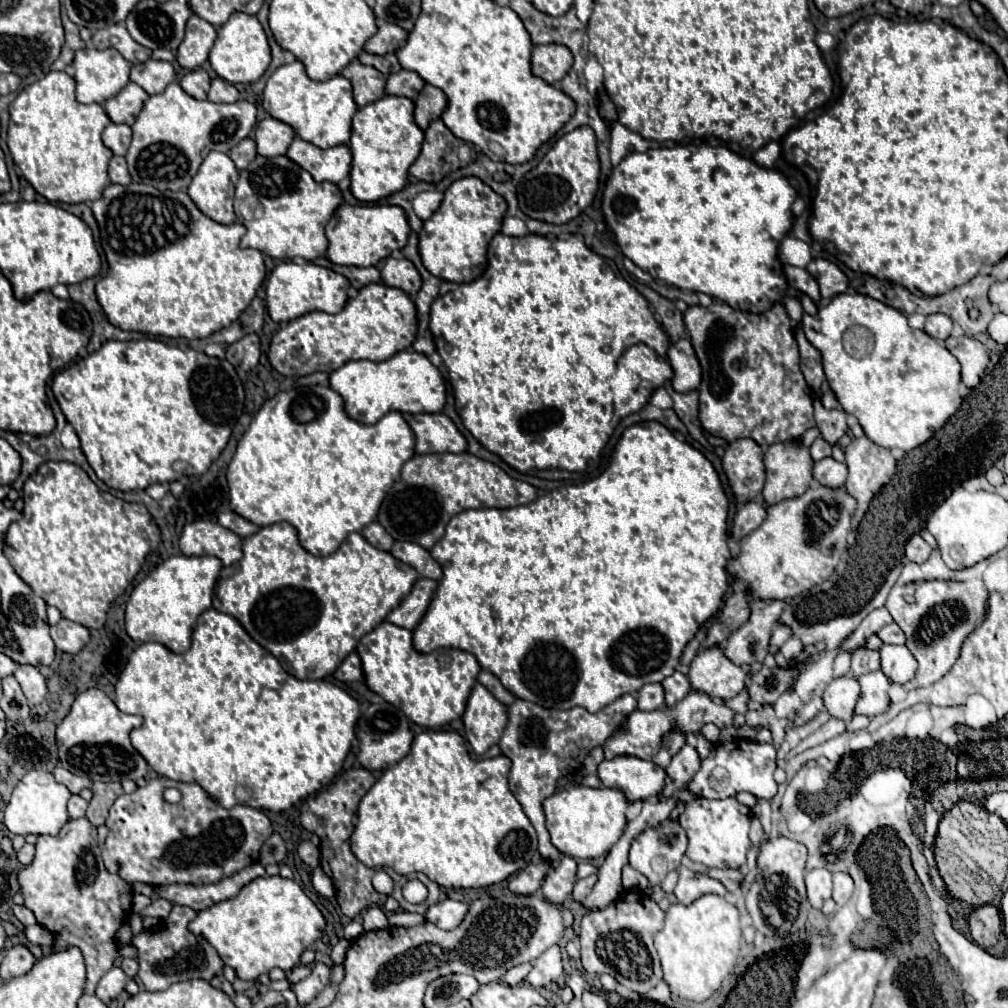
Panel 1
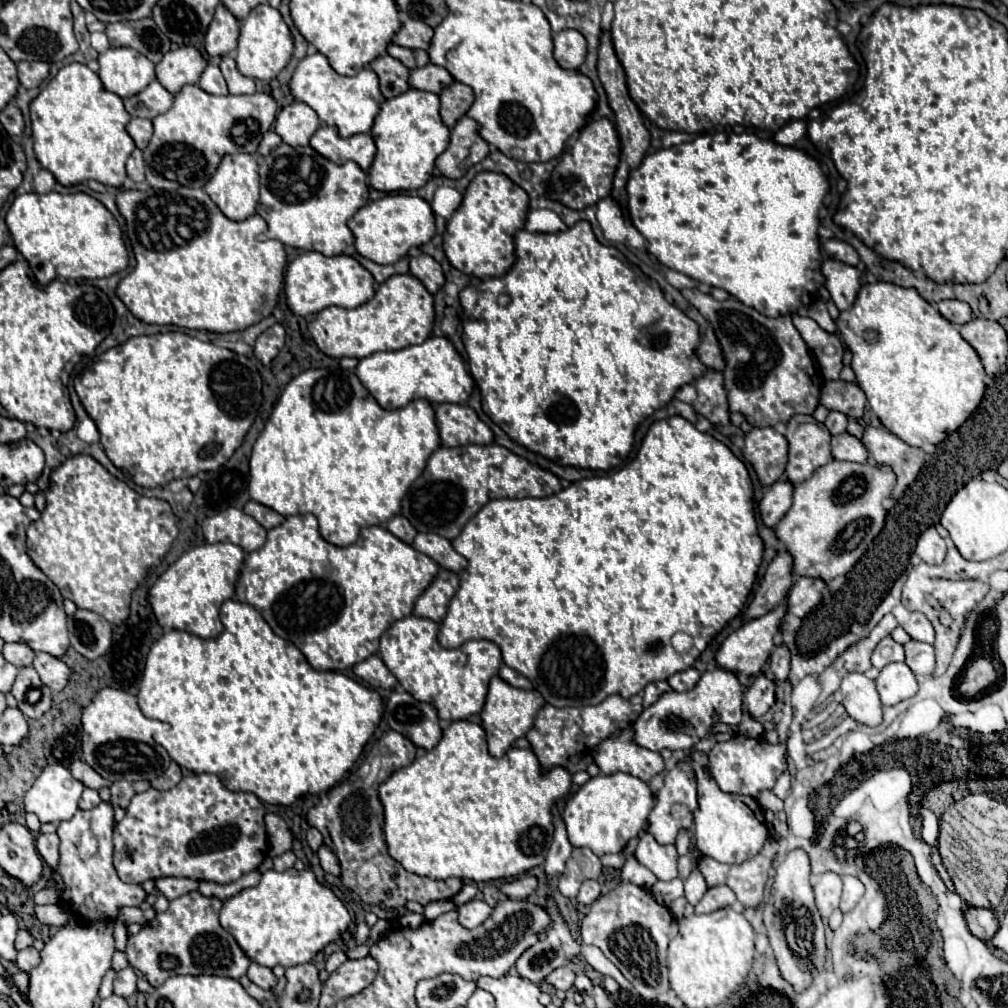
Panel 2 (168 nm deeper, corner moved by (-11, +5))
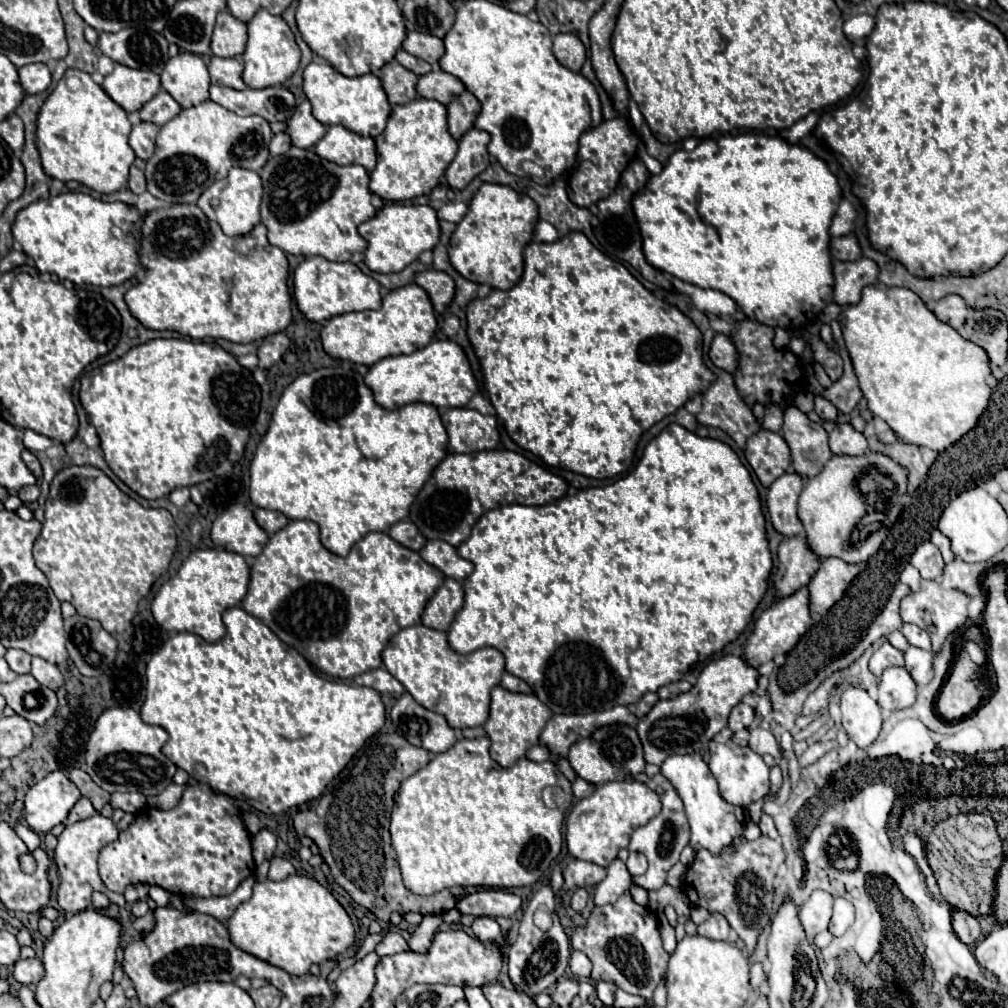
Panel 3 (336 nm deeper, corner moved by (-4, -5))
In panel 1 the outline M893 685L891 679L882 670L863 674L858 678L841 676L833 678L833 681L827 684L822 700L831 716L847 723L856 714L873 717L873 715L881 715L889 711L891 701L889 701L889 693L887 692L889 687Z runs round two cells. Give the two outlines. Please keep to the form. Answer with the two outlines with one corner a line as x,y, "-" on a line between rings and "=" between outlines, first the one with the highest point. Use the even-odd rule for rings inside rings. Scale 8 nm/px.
882,670
860,675
860,697
855,706
854,713
859,715
881,715
889,711
889,687
894,684
=
841,676
833,678
823,693
823,702
831,716
847,723
851,721
855,706
860,697
860,683
858,678

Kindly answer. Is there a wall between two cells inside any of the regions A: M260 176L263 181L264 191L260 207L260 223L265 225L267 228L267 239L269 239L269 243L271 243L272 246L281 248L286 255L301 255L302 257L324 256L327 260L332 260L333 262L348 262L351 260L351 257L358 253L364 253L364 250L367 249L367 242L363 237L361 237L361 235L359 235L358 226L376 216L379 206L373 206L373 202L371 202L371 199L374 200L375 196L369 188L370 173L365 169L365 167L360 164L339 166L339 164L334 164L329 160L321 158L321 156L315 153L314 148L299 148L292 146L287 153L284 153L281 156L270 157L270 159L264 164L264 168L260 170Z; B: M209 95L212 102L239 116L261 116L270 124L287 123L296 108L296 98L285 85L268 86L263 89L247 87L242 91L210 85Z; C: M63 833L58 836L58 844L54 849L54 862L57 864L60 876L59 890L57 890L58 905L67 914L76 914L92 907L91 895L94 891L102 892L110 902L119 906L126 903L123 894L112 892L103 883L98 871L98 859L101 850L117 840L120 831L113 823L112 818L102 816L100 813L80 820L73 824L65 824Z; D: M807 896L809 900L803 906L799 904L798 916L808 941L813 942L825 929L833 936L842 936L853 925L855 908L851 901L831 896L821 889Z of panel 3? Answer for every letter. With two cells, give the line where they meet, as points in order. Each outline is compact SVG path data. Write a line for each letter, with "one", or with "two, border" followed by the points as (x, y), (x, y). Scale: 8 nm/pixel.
A: one
B: one
C: one
D: two, border (834, 897), (833, 908), (827, 925), (828, 928)

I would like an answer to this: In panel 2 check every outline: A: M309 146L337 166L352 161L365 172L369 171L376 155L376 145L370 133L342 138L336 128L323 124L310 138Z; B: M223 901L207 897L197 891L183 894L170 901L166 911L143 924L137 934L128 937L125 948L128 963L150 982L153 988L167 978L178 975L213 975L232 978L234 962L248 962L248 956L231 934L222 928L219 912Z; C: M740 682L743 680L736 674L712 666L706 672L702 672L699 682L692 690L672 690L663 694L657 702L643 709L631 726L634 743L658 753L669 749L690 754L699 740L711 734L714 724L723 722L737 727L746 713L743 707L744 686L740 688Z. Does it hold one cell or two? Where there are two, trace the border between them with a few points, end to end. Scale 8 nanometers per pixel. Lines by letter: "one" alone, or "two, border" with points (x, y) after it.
A: one
B: one
C: one

